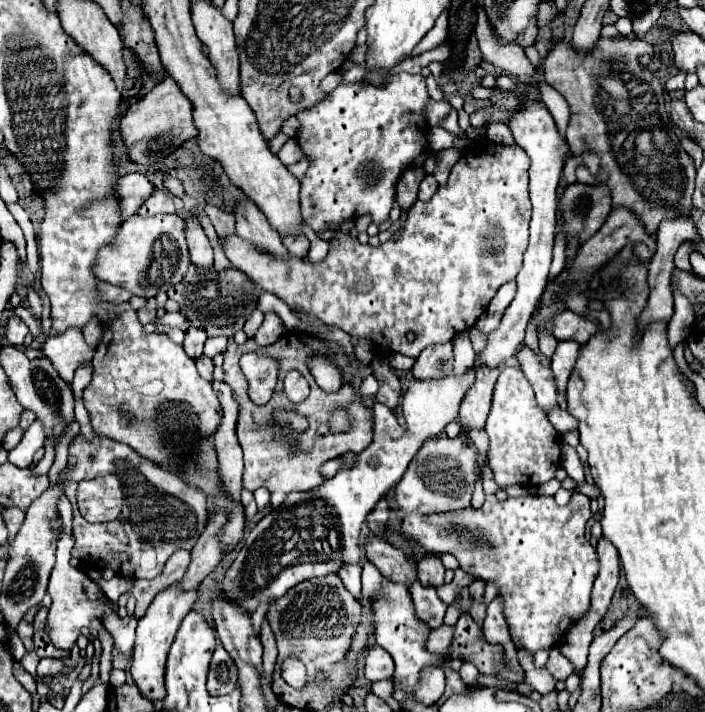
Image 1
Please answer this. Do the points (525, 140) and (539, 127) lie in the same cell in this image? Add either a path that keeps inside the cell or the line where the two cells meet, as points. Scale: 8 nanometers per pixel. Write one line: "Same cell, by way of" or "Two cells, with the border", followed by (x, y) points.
Same cell, by way of (529, 138)

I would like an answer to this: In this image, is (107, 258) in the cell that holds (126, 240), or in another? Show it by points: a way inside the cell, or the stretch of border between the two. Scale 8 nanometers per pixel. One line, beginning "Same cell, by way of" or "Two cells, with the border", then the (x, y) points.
Same cell, by way of (114, 249)

